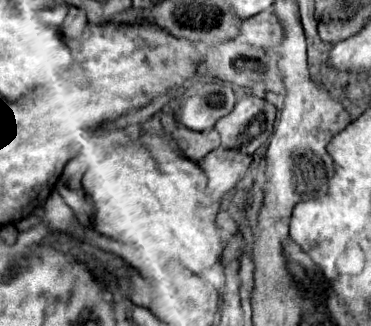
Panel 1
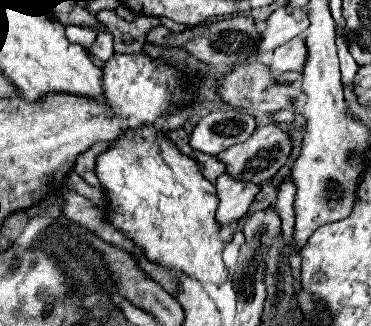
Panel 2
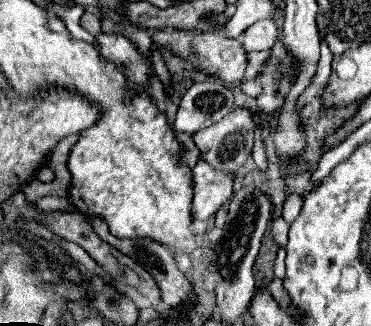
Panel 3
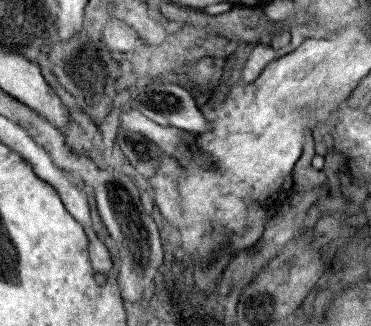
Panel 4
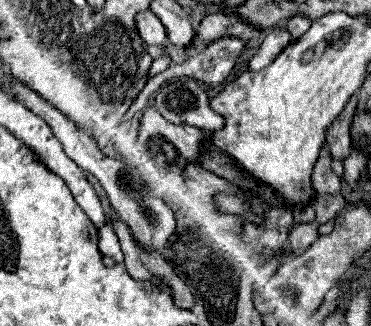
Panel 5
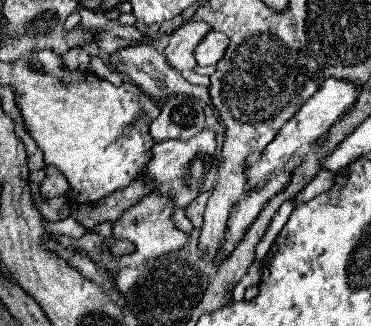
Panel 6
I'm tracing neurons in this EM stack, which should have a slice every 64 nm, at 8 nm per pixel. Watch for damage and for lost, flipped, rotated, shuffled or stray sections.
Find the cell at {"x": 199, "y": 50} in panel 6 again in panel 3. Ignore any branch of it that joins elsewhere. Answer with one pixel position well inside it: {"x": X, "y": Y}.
{"x": 259, "y": 37}

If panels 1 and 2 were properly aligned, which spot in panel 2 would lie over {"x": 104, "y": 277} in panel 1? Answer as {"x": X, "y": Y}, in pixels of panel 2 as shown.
{"x": 107, "y": 275}

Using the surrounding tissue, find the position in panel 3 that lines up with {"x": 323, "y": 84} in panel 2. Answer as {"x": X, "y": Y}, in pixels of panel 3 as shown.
{"x": 302, "y": 68}

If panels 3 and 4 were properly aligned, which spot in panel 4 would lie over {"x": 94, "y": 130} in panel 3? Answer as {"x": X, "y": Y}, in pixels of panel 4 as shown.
{"x": 281, "y": 123}

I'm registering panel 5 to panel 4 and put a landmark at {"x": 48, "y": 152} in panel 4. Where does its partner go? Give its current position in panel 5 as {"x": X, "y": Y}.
{"x": 56, "y": 142}

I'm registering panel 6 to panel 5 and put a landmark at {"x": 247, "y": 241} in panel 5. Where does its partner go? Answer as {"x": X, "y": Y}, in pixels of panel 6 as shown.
{"x": 138, "y": 262}

